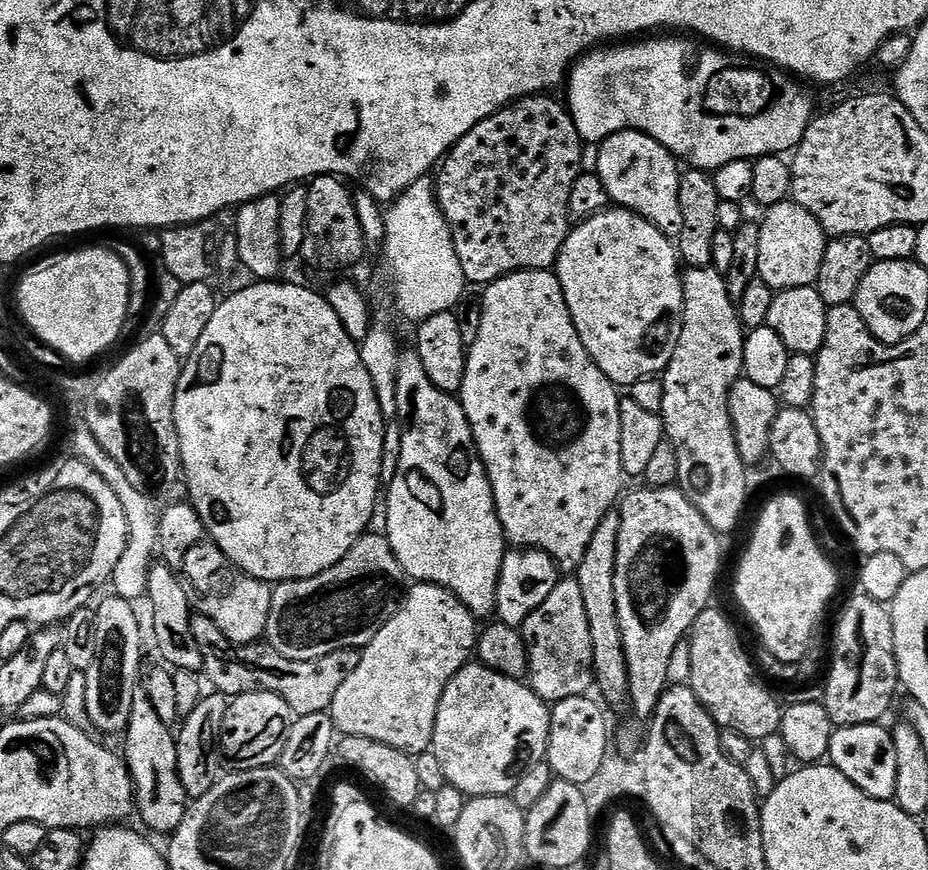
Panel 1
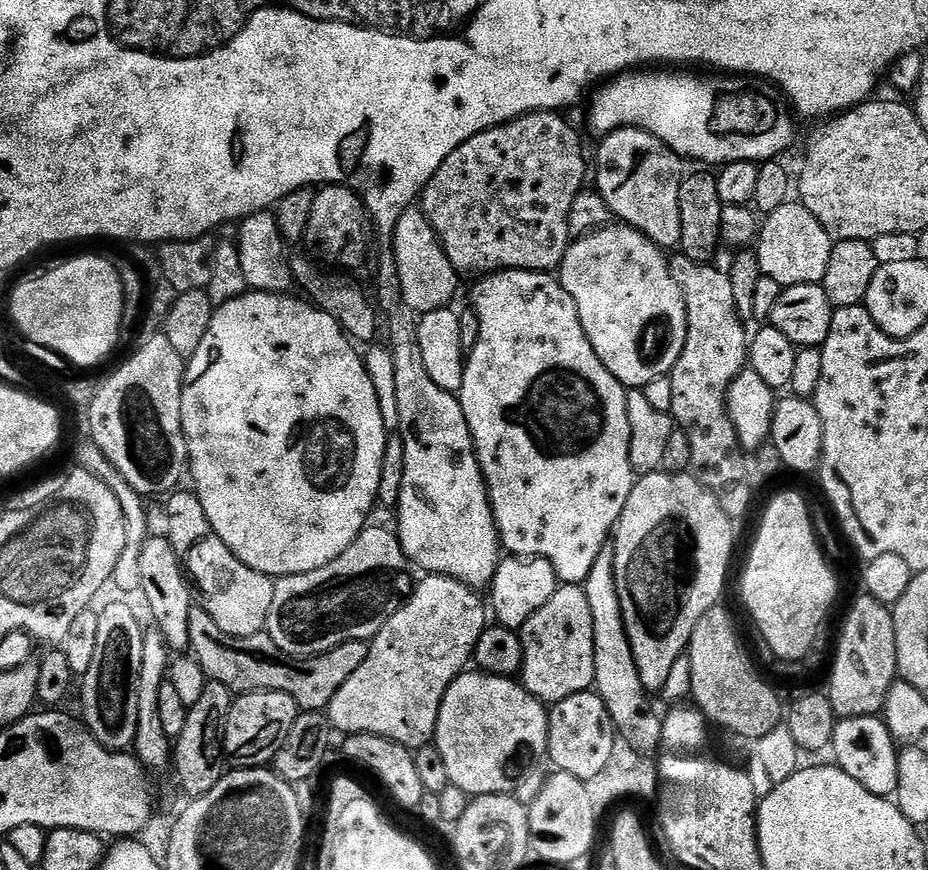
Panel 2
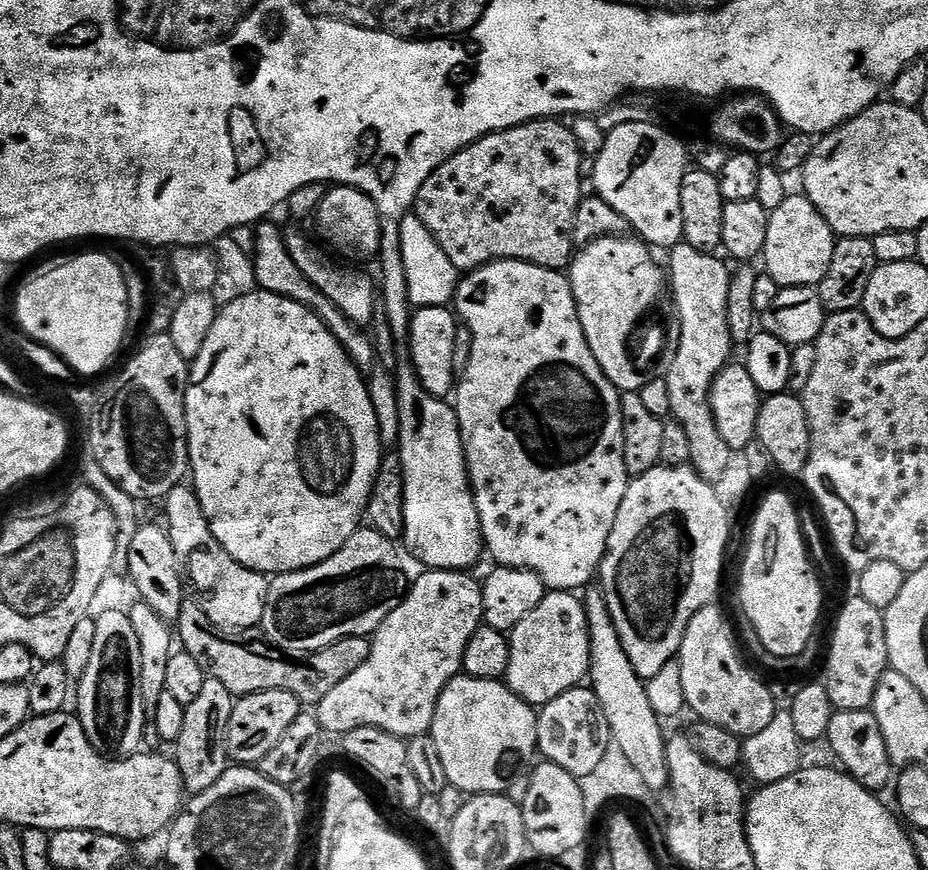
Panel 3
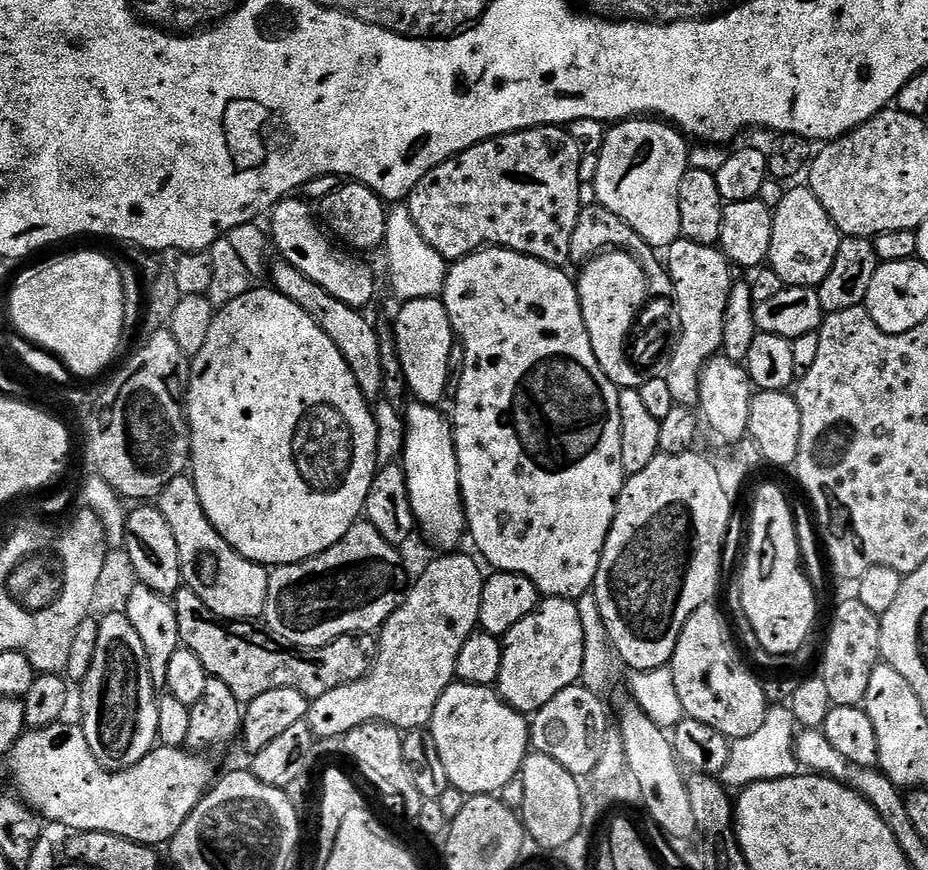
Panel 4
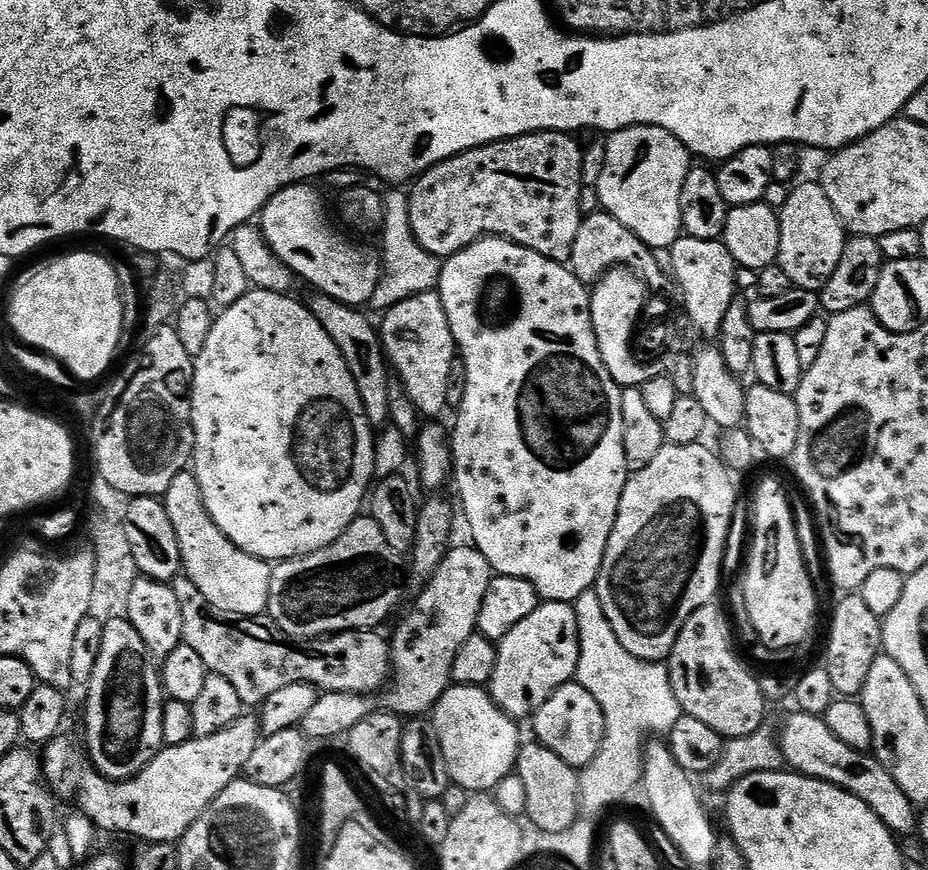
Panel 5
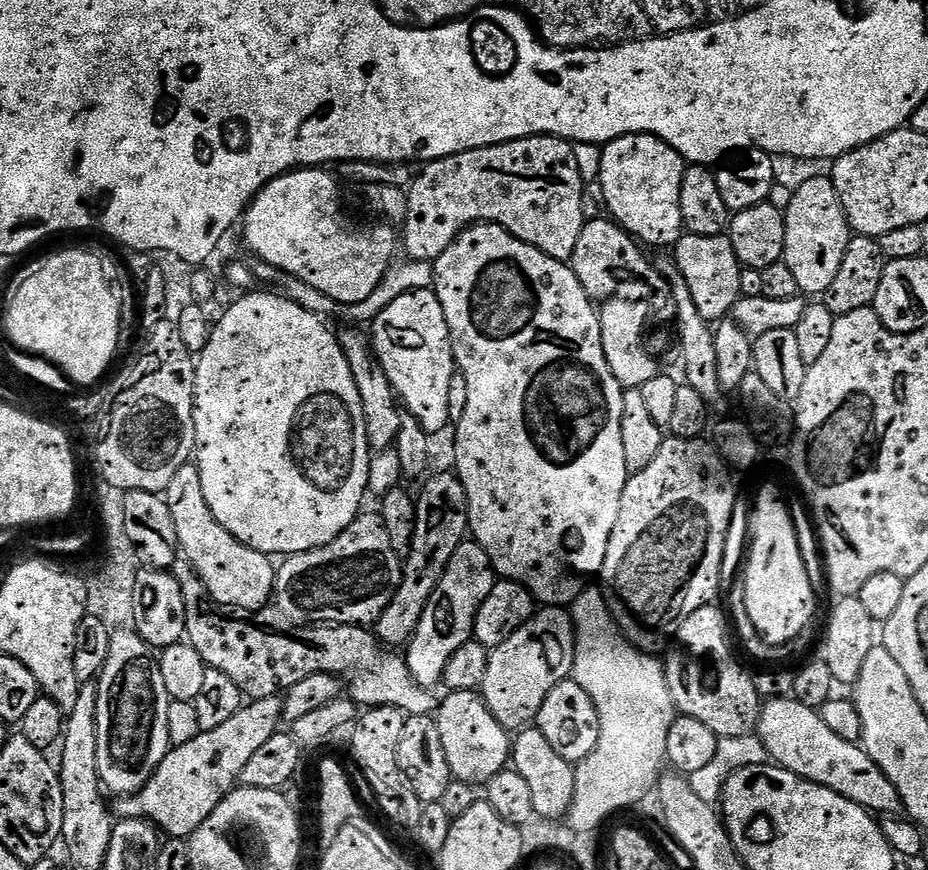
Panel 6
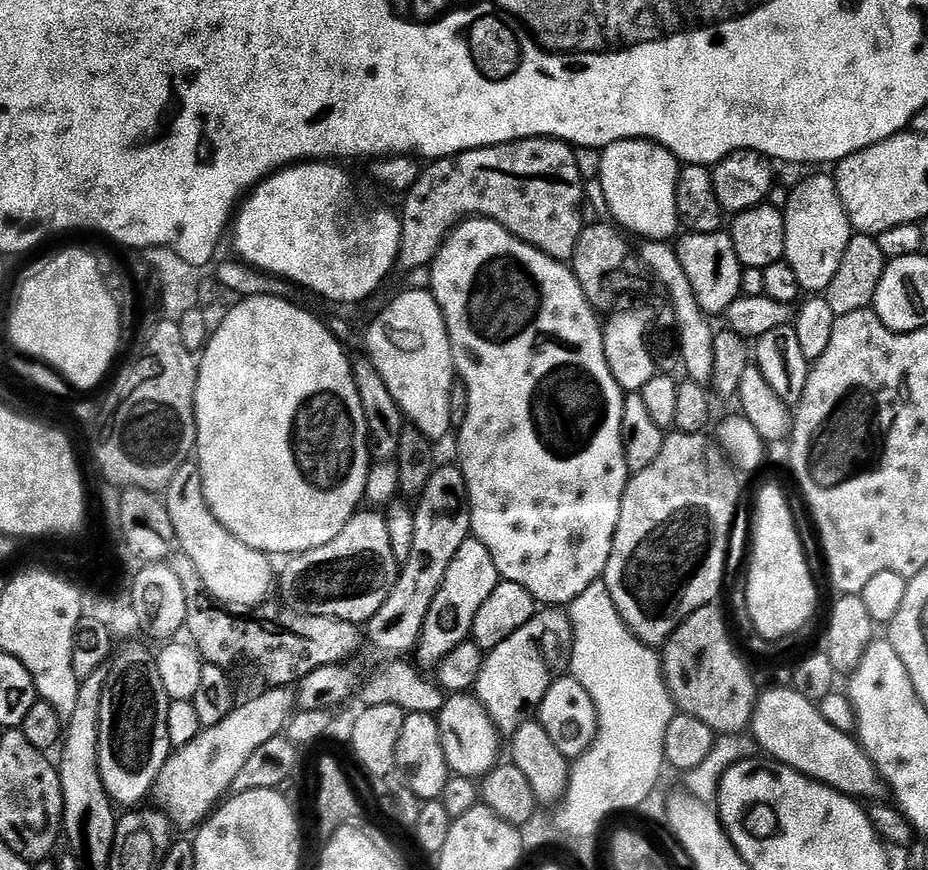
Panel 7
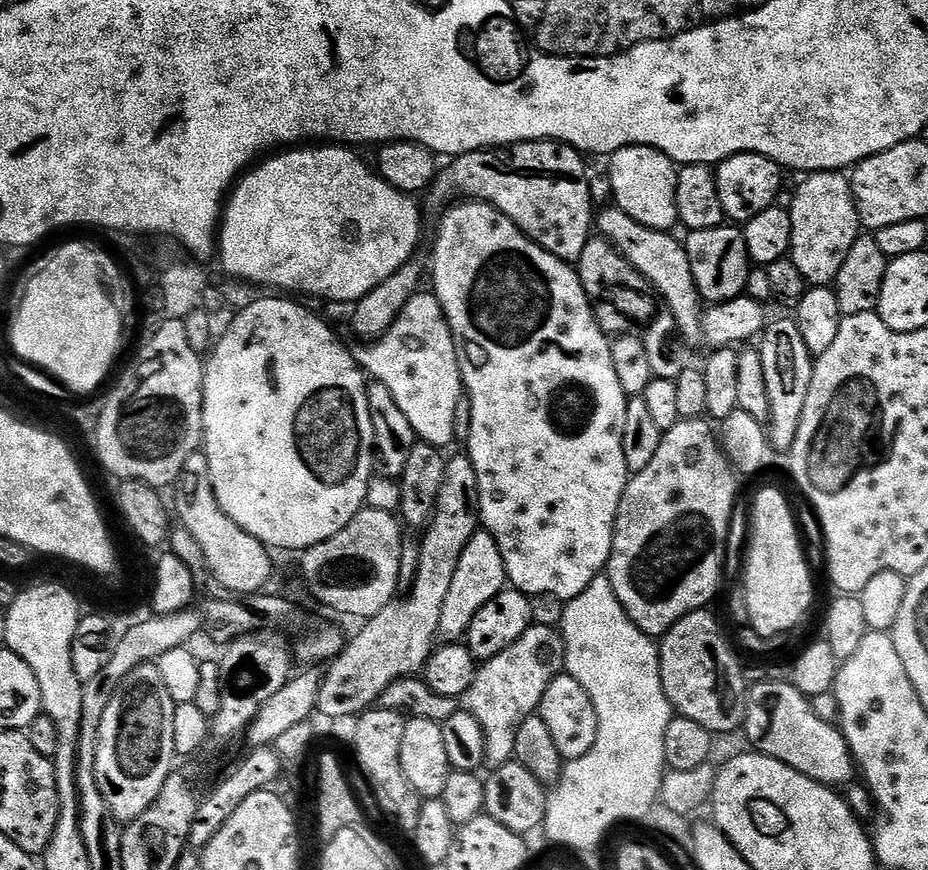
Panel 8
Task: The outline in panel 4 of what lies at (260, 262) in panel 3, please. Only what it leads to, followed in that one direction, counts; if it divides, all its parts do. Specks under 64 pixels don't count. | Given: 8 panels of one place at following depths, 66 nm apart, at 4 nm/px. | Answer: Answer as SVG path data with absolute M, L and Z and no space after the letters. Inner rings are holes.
M279 263L271 265L271 287L286 298L290 298L290 302L302 306L302 310L306 310L306 314L310 314L316 319L318 326L322 326L322 330L326 330L326 334L334 342L334 346L338 346L338 350L346 358L362 394L369 402L379 401L384 391L384 378L376 324L372 320L368 321L361 309L346 306L346 302L338 302L338 298L334 298L334 294L322 290L322 286L318 286L318 282L306 279L293 264Z

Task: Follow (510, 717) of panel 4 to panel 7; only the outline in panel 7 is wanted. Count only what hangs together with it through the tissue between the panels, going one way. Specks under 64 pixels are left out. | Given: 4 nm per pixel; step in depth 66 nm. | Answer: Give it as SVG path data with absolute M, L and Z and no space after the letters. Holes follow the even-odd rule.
M449 695L438 713L438 719L442 730L442 750L446 750L446 762L455 775L483 778L496 767L501 759L502 737L475 695Z

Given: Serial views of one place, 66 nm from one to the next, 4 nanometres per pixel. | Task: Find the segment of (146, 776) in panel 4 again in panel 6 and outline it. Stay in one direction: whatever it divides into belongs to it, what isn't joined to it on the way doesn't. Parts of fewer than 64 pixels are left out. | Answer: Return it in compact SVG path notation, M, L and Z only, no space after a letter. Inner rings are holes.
M280 696L252 700L249 705L249 708L247 705L238 709L234 718L230 718L230 722L224 723L223 726L218 726L218 730L201 731L190 742L175 745L166 754L166 758L162 758L162 762L154 770L146 786L142 786L142 790L138 790L133 796L121 796L115 801L115 815L121 820L149 820L168 838L191 838L198 826L202 826L202 822L206 822L206 818L210 818L210 814L214 814L217 806L237 787L242 766L246 766L250 757L281 727L284 706Z

